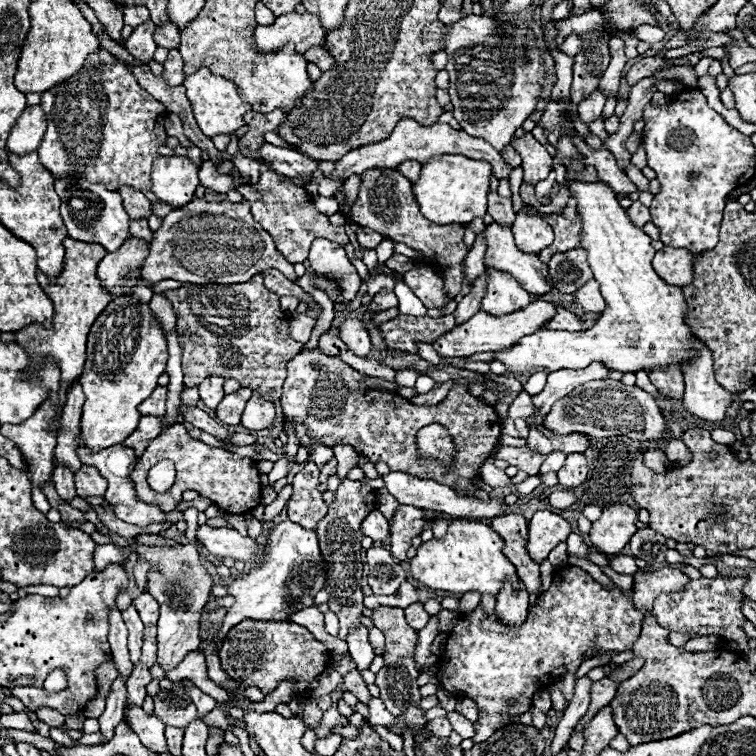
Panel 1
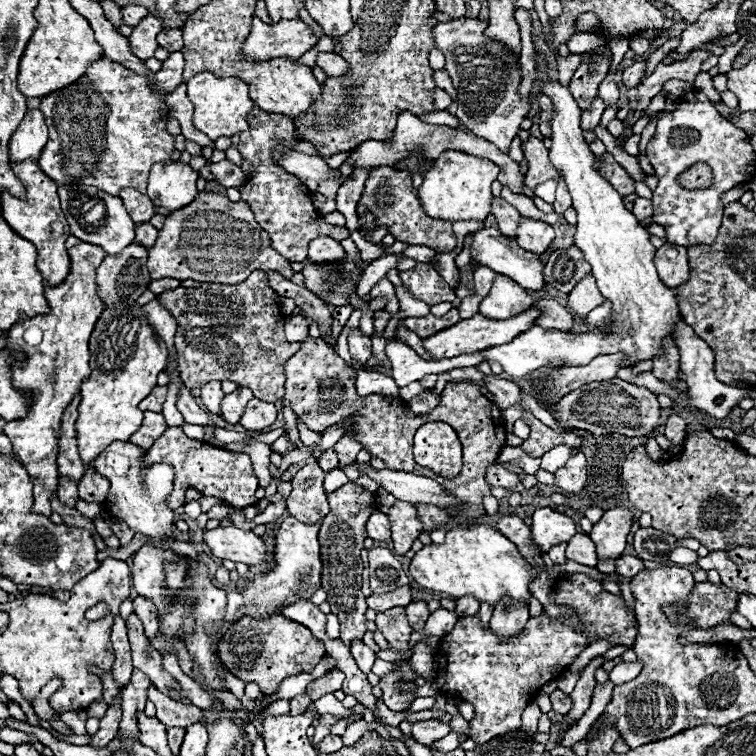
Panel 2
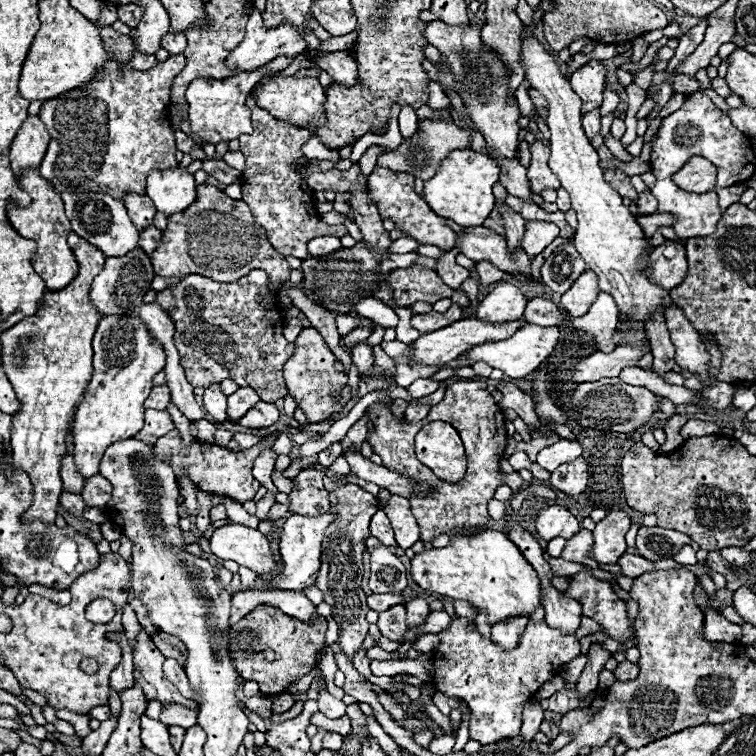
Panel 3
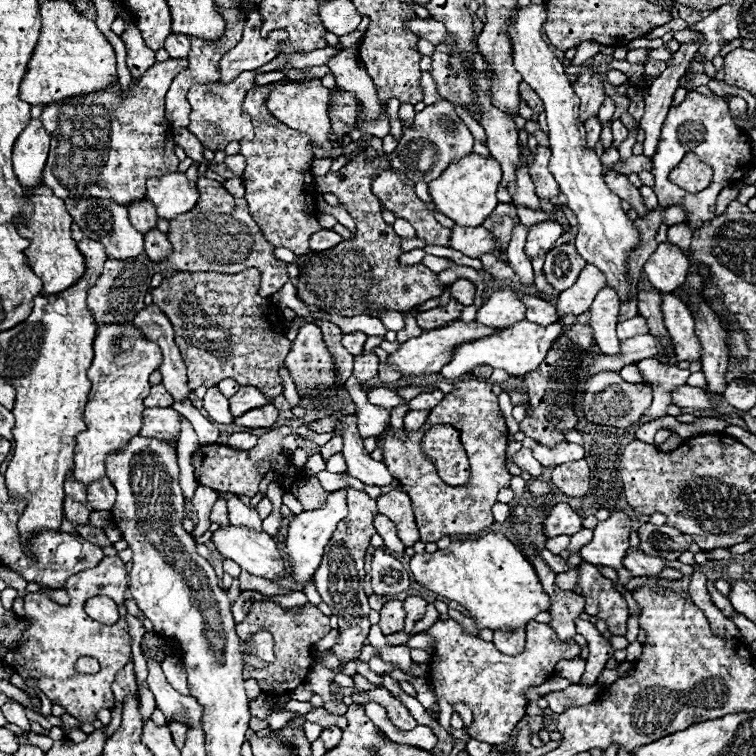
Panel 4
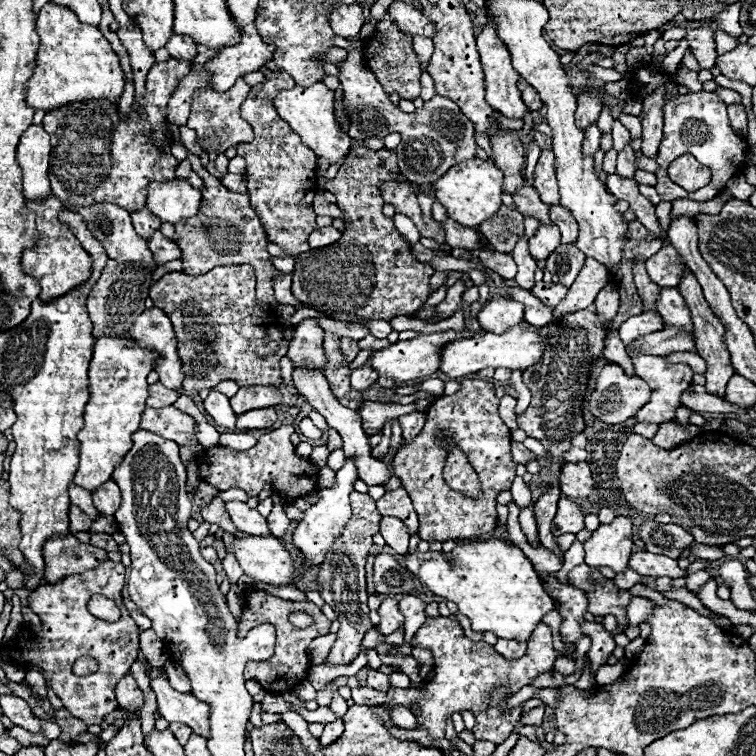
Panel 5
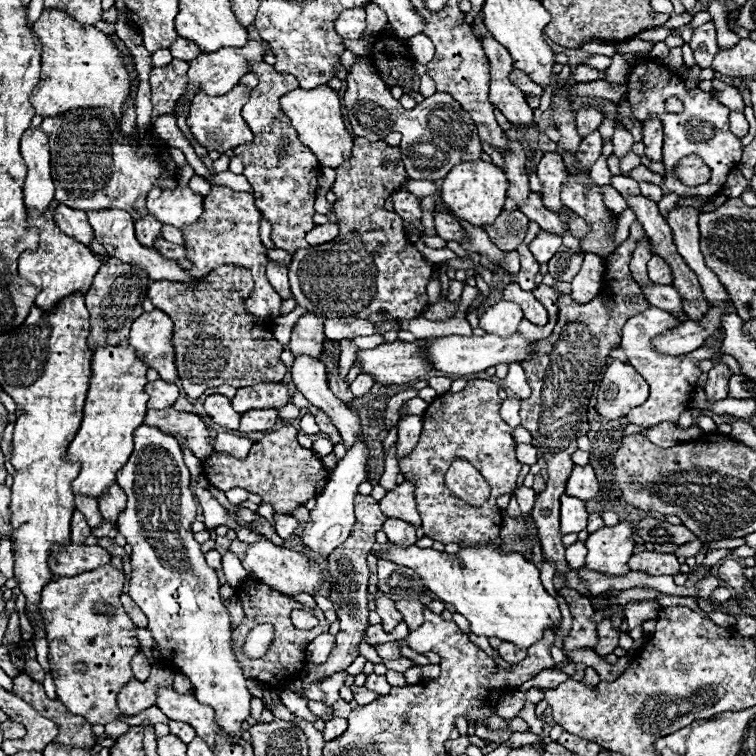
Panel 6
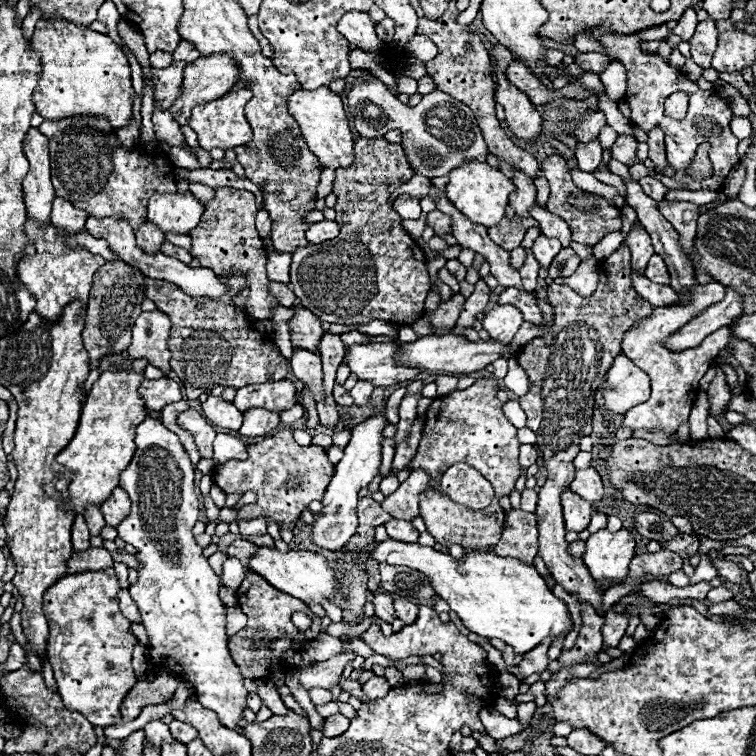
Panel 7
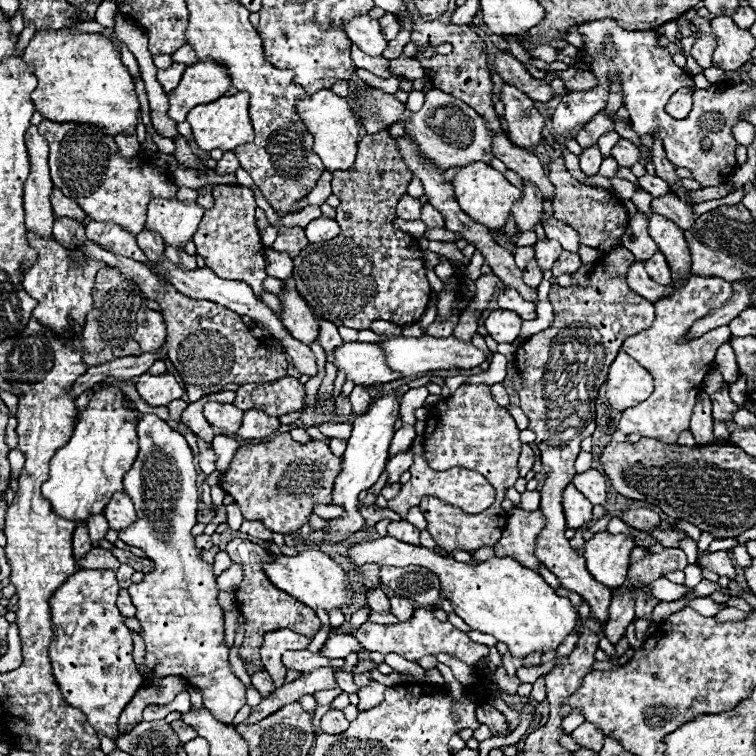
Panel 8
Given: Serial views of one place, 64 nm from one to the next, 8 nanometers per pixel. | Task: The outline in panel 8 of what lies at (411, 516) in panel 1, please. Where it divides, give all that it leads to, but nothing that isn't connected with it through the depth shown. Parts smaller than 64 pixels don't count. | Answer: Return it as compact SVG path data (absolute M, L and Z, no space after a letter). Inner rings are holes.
M417 436L414 440L414 461L412 466L410 466L412 478L410 478L410 482L402 484L400 494L394 500L390 500L390 506L388 506L390 510L398 512L404 518L412 506L418 506L420 504L422 496L438 496L446 504L452 504L456 508L462 508L464 512L470 512L470 514L484 512L486 508L492 506L492 502L494 502L494 488L488 484L488 480L482 474L472 472L472 470L466 470L466 468L450 468L446 472L432 470L426 464L426 460L424 460L423 441L423 436Z

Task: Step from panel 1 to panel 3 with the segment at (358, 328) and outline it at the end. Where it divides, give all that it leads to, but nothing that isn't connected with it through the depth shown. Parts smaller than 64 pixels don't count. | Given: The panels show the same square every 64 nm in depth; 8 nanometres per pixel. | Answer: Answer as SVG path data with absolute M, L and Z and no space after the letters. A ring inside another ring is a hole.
M360 342L352 348L352 356L354 356L354 366L358 368L360 376L368 376L374 368L374 354L372 348L366 342Z

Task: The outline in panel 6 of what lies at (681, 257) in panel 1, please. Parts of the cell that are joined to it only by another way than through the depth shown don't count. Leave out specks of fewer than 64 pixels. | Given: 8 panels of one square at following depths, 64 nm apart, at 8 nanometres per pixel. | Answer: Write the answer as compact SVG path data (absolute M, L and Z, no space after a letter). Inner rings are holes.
M652 256L648 262L648 276L654 284L672 284L672 272L670 266L660 258Z

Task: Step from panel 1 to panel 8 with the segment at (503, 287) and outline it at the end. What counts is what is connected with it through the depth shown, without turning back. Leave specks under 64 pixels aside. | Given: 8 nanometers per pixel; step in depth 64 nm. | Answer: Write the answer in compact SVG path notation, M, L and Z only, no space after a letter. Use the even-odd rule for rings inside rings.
M492 310L490 316L484 320L488 334L500 344L514 342L520 332L520 324L522 324L520 316L510 310Z

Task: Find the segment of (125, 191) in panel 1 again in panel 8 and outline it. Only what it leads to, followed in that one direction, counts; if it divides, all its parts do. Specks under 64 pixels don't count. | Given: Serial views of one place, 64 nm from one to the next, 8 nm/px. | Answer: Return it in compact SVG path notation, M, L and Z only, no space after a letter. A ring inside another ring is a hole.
M142 230L140 234L136 234L138 246L144 250L144 254L148 256L150 264L160 264L164 258L164 240L148 230Z

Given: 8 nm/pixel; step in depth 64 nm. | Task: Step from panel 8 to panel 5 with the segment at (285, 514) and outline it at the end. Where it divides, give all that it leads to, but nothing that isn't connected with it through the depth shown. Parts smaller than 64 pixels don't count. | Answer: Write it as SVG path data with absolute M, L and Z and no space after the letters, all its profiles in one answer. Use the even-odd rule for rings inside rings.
M280 426L278 430L260 436L258 444L246 452L234 452L222 446L208 448L200 456L196 456L200 478L220 492L242 488L248 496L258 496L264 490L264 484L268 484L272 494L276 494L282 504L304 498L318 486L318 468L310 460L304 460L296 454L296 446L290 442L290 436L292 426Z

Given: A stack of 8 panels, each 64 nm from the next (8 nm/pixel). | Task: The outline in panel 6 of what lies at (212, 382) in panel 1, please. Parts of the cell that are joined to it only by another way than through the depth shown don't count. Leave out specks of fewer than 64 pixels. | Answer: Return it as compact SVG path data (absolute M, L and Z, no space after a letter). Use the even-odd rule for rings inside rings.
M222 394L208 396L204 400L204 410L218 426L224 426L224 428L230 428L230 430L236 430L240 426L240 414L234 412L230 400Z

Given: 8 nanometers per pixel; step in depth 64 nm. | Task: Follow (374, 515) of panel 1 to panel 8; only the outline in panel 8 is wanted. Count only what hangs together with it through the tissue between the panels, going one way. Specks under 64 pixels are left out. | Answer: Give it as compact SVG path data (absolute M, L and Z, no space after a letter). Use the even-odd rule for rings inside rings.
M406 520L402 522L392 522L388 526L388 536L394 536L396 540L402 540L406 544L420 544L420 530Z

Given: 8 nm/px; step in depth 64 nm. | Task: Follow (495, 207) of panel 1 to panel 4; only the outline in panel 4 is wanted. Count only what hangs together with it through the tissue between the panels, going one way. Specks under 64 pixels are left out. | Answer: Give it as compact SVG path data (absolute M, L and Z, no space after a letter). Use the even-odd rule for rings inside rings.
M518 222L514 232L512 232L512 240L510 240L510 246L506 250L506 258L512 264L512 268L516 270L518 278L520 278L520 284L530 286L530 284L534 284L534 270L532 270L530 258L524 252L526 236L528 236L528 230Z

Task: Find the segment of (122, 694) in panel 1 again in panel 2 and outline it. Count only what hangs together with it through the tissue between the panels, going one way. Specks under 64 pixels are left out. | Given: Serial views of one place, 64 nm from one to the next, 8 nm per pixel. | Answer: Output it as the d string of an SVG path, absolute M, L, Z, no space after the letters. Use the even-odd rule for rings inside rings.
M118 694L118 700L114 704L110 704L106 716L100 720L100 730L96 734L92 734L90 738L90 746L92 748L104 748L118 732L118 724L120 724L120 716L122 716L122 710L120 710L120 694Z

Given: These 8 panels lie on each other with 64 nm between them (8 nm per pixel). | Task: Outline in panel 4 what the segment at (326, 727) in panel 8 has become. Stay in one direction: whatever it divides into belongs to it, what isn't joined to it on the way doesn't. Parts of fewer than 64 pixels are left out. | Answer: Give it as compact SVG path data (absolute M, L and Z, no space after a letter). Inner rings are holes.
M338 726L324 728L324 732L322 732L320 738L322 738L322 742L324 742L326 748L334 748L334 746L338 746L338 742L340 742L340 738L342 738L342 730L340 730Z

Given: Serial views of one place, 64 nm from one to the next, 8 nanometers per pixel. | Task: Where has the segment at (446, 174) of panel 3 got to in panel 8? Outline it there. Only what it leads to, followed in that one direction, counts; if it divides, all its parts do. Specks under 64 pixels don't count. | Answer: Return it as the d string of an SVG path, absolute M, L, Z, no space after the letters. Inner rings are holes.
M474 162L470 166L464 166L452 180L454 184L454 196L460 204L460 208L478 224L484 224L486 228L492 230L500 230L510 212L512 212L512 204L516 200L520 200L522 192L518 188L514 188L498 170L494 170L492 166L484 164L484 162Z

